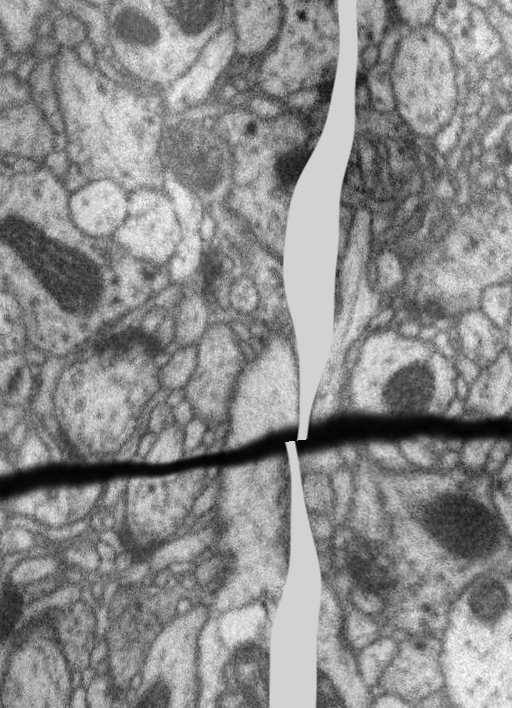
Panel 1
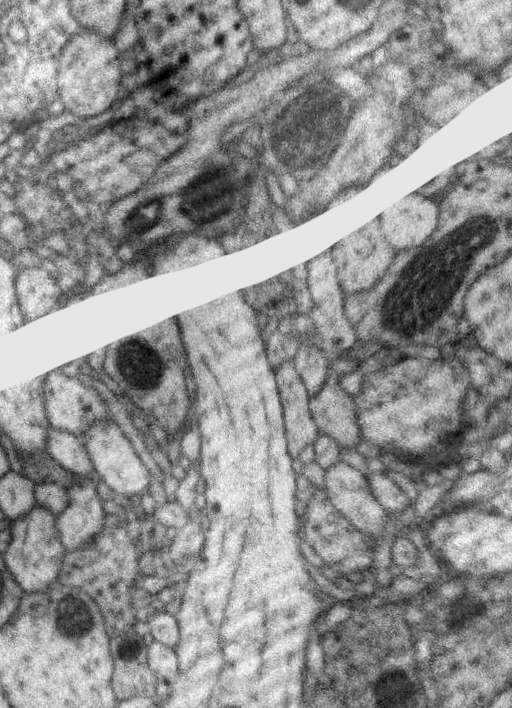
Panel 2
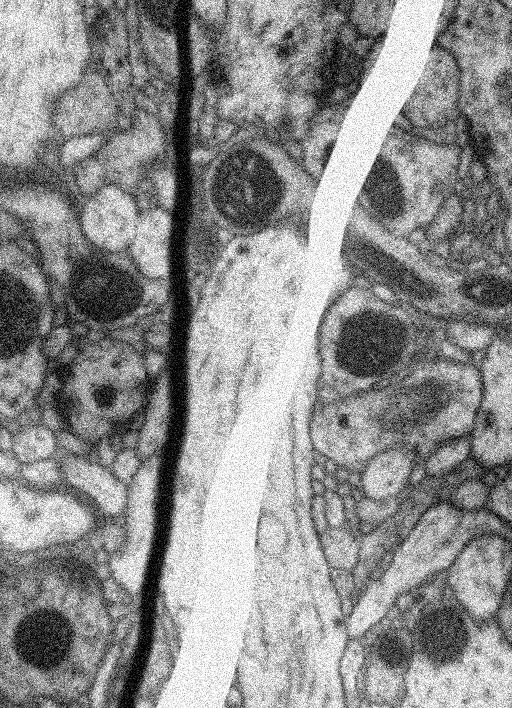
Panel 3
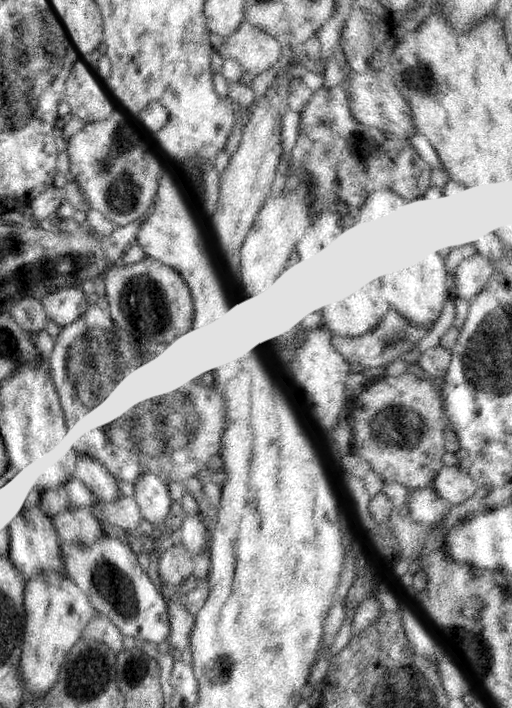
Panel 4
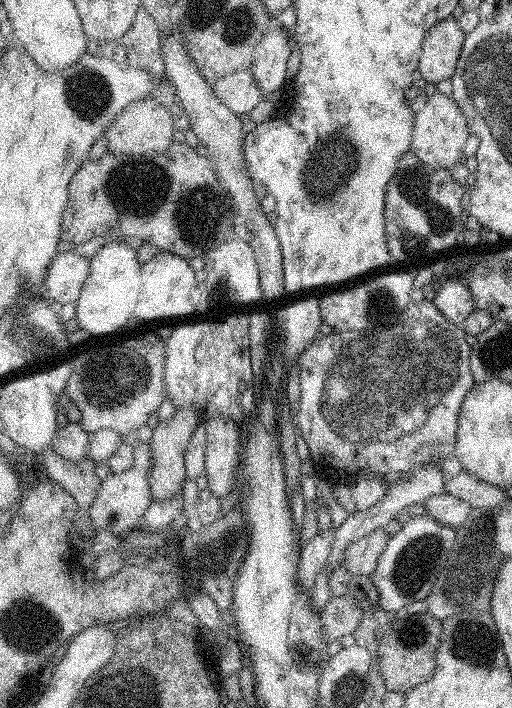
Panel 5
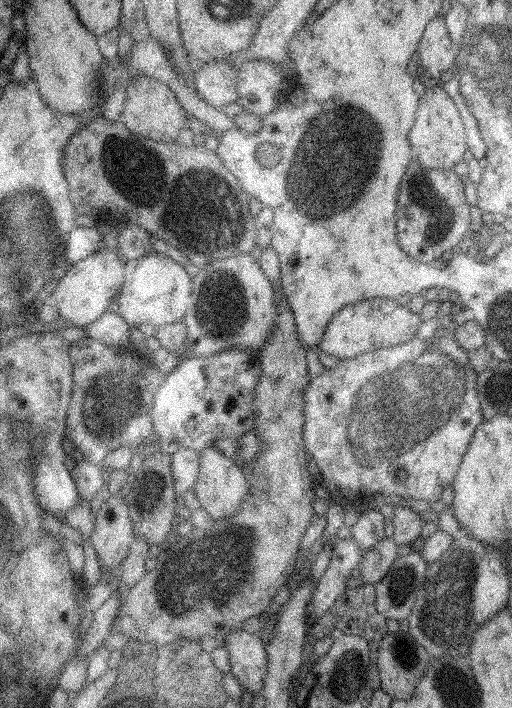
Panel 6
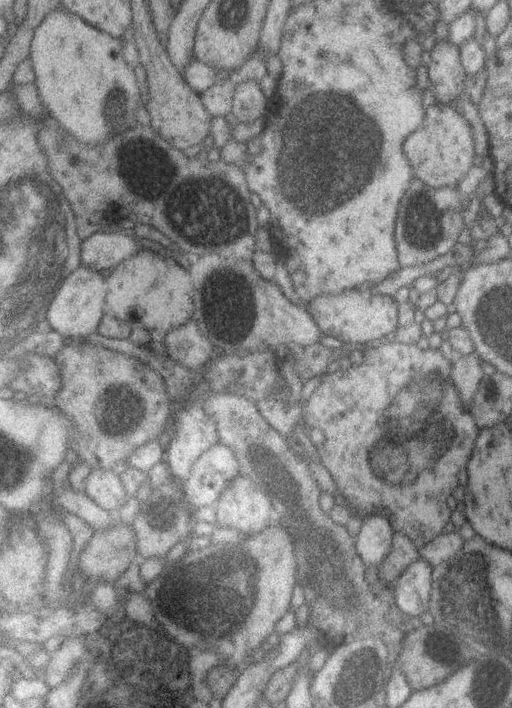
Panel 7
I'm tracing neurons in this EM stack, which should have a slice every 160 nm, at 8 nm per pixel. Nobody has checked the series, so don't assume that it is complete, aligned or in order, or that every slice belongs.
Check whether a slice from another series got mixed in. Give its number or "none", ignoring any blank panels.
none

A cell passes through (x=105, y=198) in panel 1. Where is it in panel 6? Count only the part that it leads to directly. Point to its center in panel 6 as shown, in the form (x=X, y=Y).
(x=86, y=292)

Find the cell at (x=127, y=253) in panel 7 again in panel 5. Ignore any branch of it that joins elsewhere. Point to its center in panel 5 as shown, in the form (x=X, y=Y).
(x=67, y=273)

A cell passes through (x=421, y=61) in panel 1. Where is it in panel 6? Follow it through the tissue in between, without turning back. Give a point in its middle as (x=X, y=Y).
(x=437, y=137)

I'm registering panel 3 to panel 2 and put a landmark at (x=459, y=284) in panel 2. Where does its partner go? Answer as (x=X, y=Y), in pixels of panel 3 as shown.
(x=59, y=281)

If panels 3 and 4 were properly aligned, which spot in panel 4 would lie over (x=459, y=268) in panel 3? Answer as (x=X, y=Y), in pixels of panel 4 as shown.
(x=69, y=230)

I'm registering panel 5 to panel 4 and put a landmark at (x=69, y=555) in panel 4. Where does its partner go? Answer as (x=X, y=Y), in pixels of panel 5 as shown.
(x=471, y=516)

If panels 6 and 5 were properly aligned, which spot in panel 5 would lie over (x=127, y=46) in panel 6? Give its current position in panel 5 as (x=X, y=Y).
(x=138, y=62)

